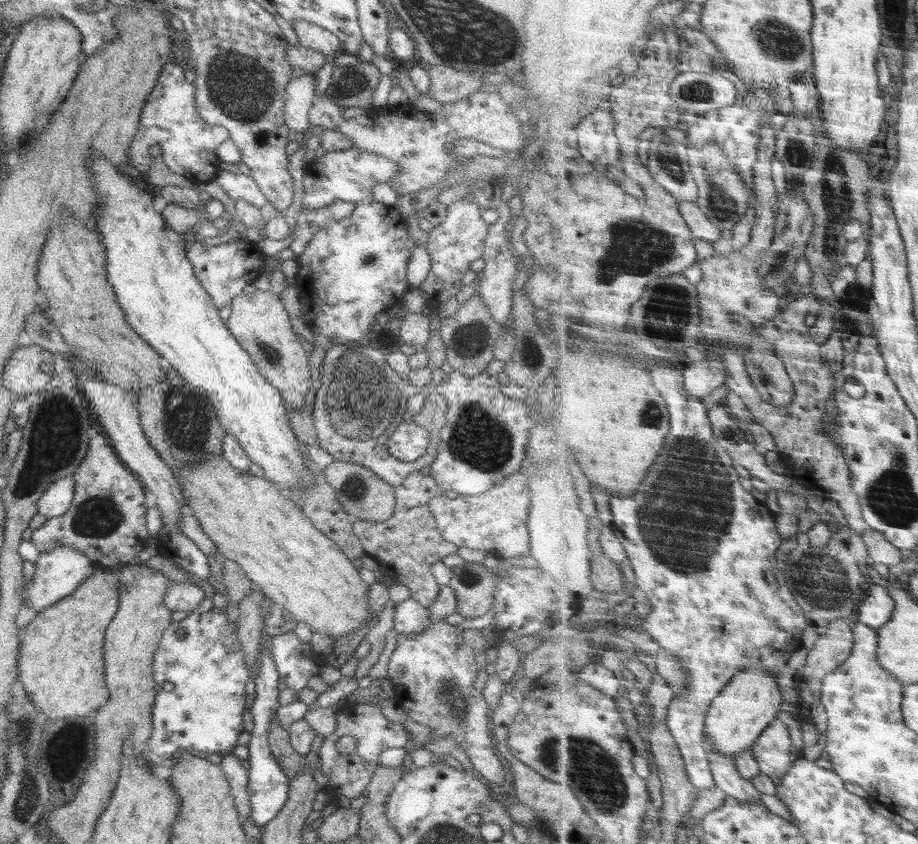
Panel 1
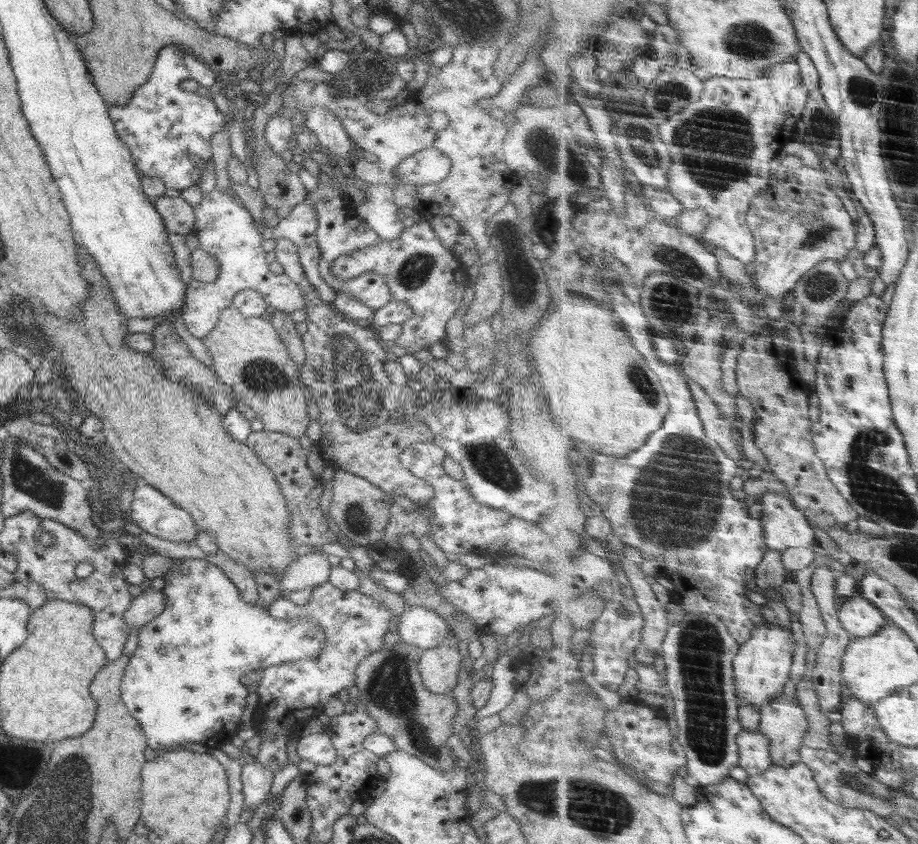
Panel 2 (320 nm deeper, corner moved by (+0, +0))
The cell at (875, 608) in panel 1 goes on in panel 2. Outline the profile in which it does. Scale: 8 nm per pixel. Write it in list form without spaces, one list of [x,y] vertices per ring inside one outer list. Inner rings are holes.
[[[860,594],[842,601],[839,614],[844,627],[857,638],[879,634],[890,624],[880,607]]]

